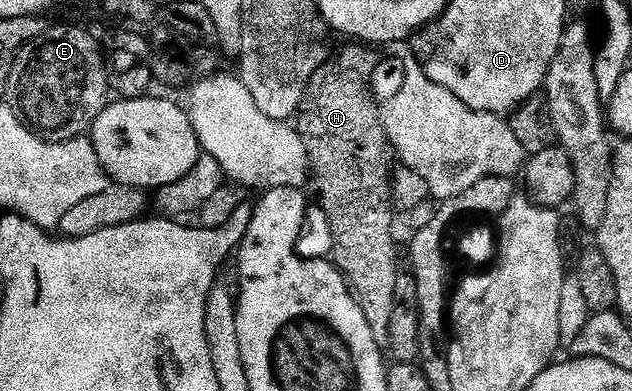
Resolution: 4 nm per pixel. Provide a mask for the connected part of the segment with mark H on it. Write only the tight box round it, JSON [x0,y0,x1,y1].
[296,45,398,347]

